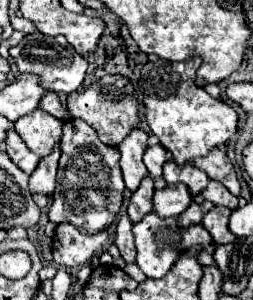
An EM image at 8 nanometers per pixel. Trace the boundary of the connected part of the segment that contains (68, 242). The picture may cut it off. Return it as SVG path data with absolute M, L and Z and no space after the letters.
M59 224L53 236L53 262L67 266L67 264L87 264L109 240L109 232L103 230L95 236L81 236L71 224Z

